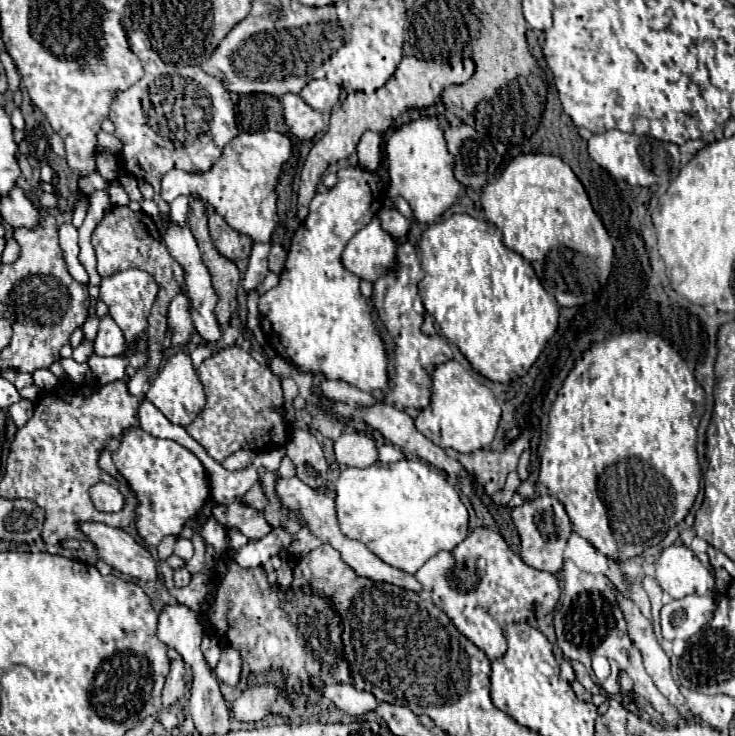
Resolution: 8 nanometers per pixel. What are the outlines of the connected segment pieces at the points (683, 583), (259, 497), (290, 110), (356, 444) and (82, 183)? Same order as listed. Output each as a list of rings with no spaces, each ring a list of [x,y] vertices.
[[[673,543],[661,551],[655,561],[655,577],[661,589],[675,599],[687,595],[707,595],[713,591],[711,571],[689,547],[681,543]]]
[[[255,483],[245,495],[243,495],[243,499],[241,499],[241,503],[245,503],[245,505],[249,505],[249,507],[253,507],[253,509],[257,509],[257,511],[265,511],[265,507],[267,507],[267,497],[265,497],[265,493],[263,493],[263,489],[261,489],[261,485],[259,483]]]
[[[285,93],[281,97],[281,105],[285,109],[285,123],[291,133],[299,139],[313,139],[323,129],[323,117],[319,111],[309,107],[301,95]]]
[[[343,433],[333,443],[333,453],[339,465],[369,467],[377,461],[375,441],[365,433]]]
[[[97,171],[79,177],[79,191],[89,193],[89,195],[91,195],[93,191],[97,191],[97,189],[105,189],[105,185],[107,185],[107,181],[105,181]]]

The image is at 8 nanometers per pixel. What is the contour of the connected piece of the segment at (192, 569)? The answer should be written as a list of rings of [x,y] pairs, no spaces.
[[[193,535],[193,547],[195,547],[195,555],[191,561],[187,561],[185,569],[189,573],[201,573],[205,569],[205,541],[201,535]]]

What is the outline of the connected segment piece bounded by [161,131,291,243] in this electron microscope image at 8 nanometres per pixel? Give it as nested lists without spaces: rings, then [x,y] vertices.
[[[277,131],[239,133],[233,141],[225,145],[223,155],[209,171],[201,175],[181,169],[167,171],[161,179],[161,197],[167,203],[173,203],[179,195],[199,197],[201,201],[209,203],[231,229],[249,235],[253,241],[267,243],[271,241],[271,235],[277,225],[275,185],[289,157],[291,157],[291,141],[283,133]]]

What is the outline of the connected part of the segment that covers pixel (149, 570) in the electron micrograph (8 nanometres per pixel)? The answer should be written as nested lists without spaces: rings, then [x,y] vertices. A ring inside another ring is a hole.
[[[85,521],[79,523],[79,531],[95,545],[97,557],[113,569],[143,581],[157,579],[159,573],[153,555],[123,529],[97,521]]]

